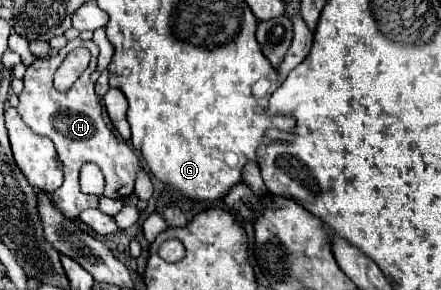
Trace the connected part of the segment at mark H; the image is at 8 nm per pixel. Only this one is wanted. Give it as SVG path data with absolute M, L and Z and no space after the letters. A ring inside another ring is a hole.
M73 39L69 41L59 55L55 57L47 57L47 59L35 59L29 67L27 73L23 77L25 81L25 89L19 95L19 115L21 119L27 123L27 127L37 133L37 135L45 135L55 143L57 155L63 163L63 175L65 181L59 189L55 189L49 197L53 201L53 205L69 219L77 219L81 211L89 209L89 207L97 207L99 205L99 197L97 195L85 195L79 189L79 169L85 163L95 163L103 177L105 177L105 191L103 197L111 197L111 199L123 199L127 195L133 193L133 185L137 179L137 173L141 169L141 161L135 155L135 151L127 145L121 143L105 125L103 115L101 115L101 101L93 91L93 81L89 79L89 75L95 71L97 65L97 55L99 55L99 47L93 41L83 41L83 39ZM75 47L87 47L91 51L91 63L85 69L85 73L77 79L77 85L73 85L65 95L55 91L53 87L53 73L55 73L55 61L63 61L65 55L75 49Z

